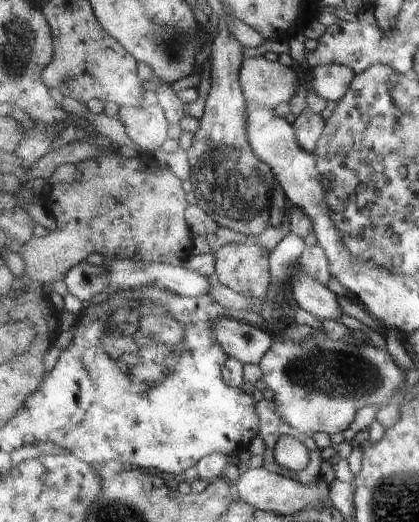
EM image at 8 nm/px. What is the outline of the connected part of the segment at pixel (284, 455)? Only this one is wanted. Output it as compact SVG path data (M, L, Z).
M286 434L279 439L276 448L278 463L294 472L294 475L304 472L312 461L311 451L308 446L297 437Z

